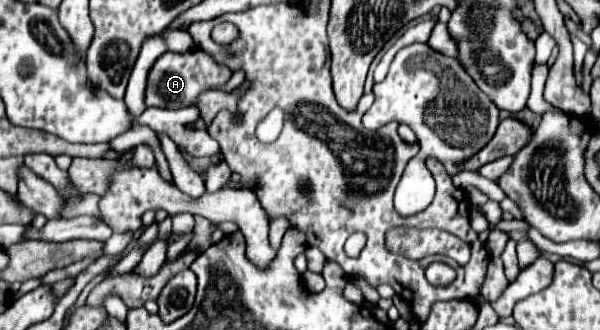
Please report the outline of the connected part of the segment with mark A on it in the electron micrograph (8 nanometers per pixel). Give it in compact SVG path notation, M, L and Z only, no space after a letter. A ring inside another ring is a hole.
M193 49L189 53L173 53L167 51L149 71L149 83L147 83L147 95L145 103L147 107L167 107L167 109L179 109L189 107L197 101L197 95L201 91L207 91L211 87L219 87L227 83L231 77L231 69L217 65L207 53L201 49Z

